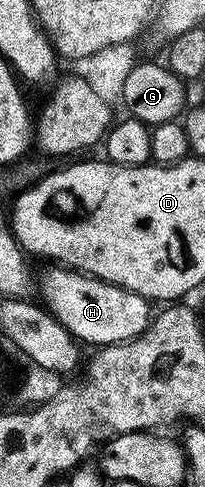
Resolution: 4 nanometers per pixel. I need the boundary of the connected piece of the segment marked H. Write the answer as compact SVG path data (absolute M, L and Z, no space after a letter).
M46 267L37 278L37 288L42 289L41 300L52 316L69 331L74 340L83 346L109 347L125 345L144 336L152 322L151 302L118 285L110 285L96 277L65 267Z

